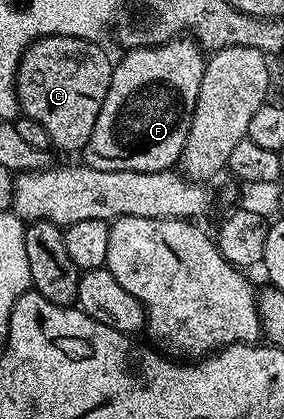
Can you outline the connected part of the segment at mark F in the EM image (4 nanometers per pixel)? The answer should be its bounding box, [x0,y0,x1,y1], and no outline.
[83,37,206,173]

